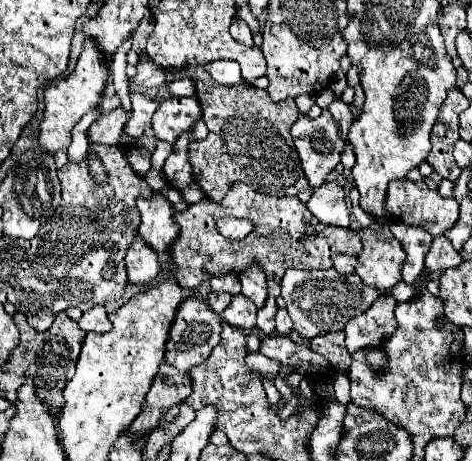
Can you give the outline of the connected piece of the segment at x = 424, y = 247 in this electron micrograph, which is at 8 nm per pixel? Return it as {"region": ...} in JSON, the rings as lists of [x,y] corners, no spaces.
{"region":[[[390,223],[392,235],[402,243],[406,251],[406,261],[402,267],[402,279],[406,283],[416,283],[418,275],[424,271],[424,257],[430,249],[432,235],[420,227],[408,227],[404,223]]]}

